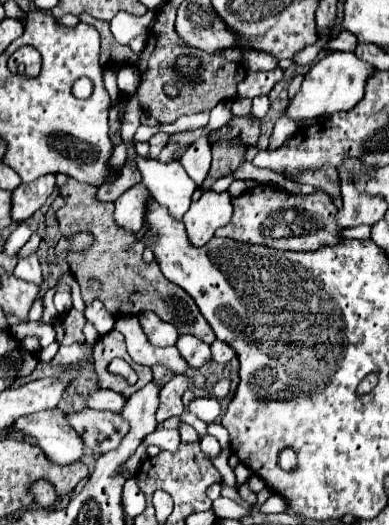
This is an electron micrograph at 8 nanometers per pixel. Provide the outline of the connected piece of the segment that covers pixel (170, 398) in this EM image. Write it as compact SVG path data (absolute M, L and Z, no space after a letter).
M174 375L160 391L160 407L156 413L158 423L166 421L164 419L164 411L168 411L166 415L170 417L178 417L184 413L184 405L182 405L182 395L184 391L190 387L190 379L186 375Z

